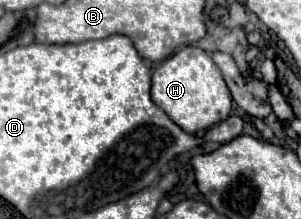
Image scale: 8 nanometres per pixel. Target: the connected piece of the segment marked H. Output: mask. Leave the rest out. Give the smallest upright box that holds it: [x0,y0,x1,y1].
[151,47,231,133]

